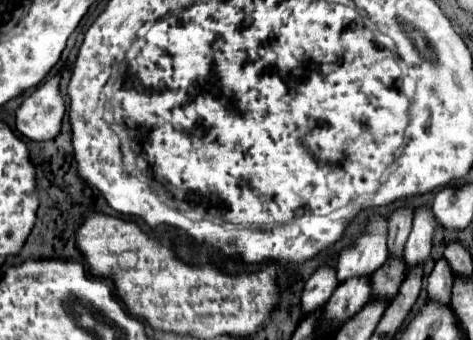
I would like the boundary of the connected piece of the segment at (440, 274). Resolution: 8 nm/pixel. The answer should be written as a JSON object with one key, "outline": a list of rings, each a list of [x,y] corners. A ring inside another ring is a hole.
{"outline":[[[439,258],[439,262],[435,262],[433,272],[429,274],[429,296],[441,302],[449,302],[451,300],[451,284],[453,284],[453,272],[449,268],[449,262],[445,258]]]}

